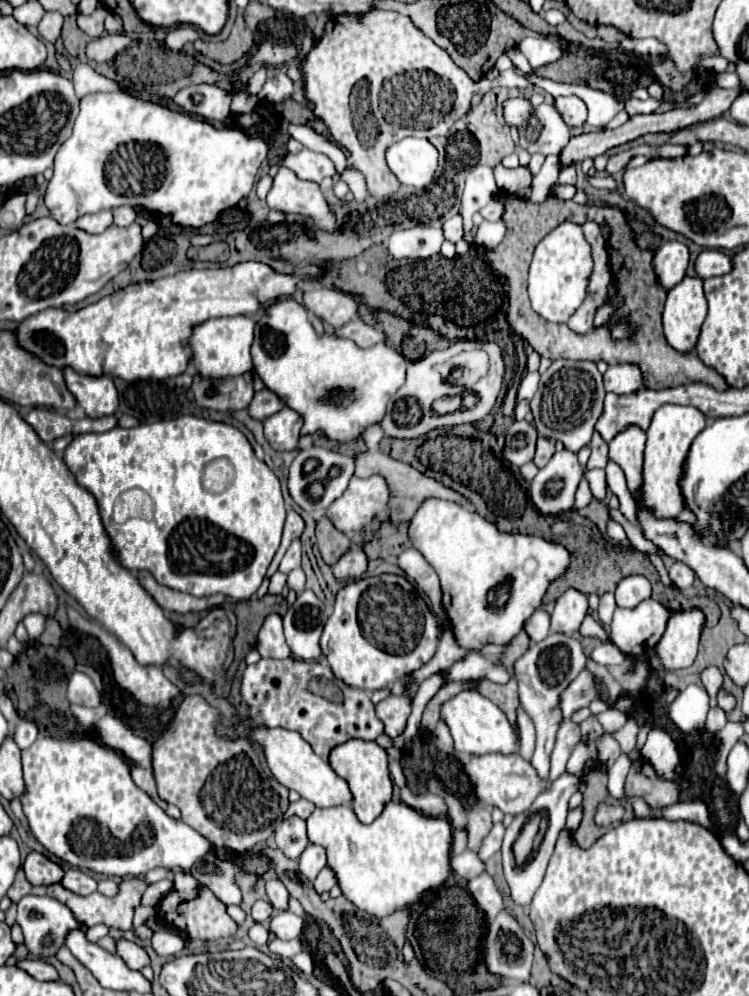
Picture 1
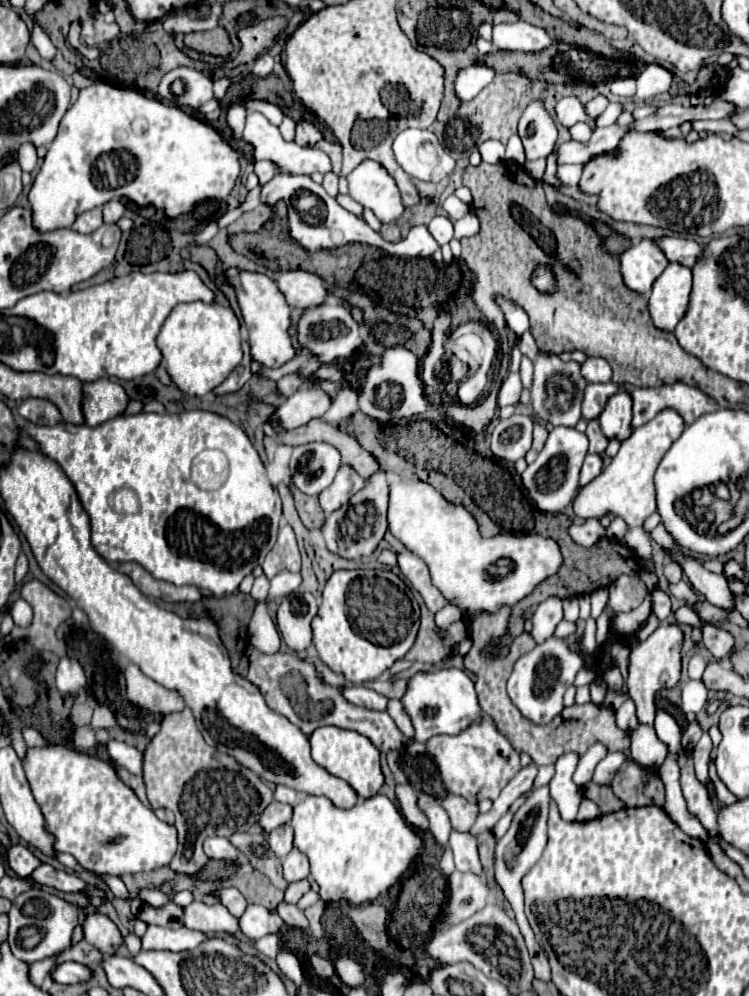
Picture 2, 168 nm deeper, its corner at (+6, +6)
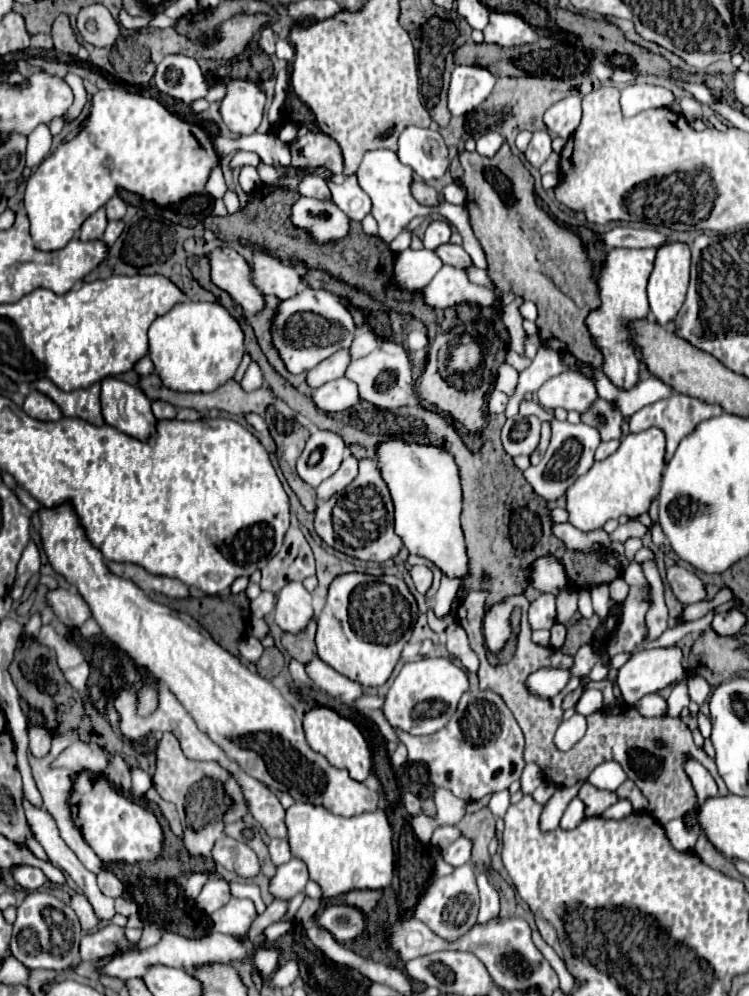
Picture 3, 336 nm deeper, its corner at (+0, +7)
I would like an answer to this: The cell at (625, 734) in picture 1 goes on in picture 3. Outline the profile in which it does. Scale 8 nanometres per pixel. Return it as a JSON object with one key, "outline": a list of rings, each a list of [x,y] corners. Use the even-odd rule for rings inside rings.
{"outline":[[[486,590],[470,592],[458,606],[456,620],[464,626],[468,638],[470,638],[470,648],[478,654],[480,658],[480,668],[478,668],[478,680],[480,680],[480,690],[490,690],[498,696],[502,696],[504,704],[512,710],[518,726],[524,732],[526,738],[526,750],[524,750],[524,760],[526,762],[536,762],[544,774],[544,778],[556,786],[574,786],[578,780],[586,780],[588,774],[602,762],[606,760],[618,760],[628,774],[628,778],[642,790],[642,794],[648,798],[650,806],[648,812],[662,824],[668,824],[674,818],[682,818],[686,812],[690,812],[696,806],[696,794],[690,786],[690,780],[682,768],[682,762],[686,756],[692,756],[704,764],[704,768],[710,770],[718,786],[718,794],[726,796],[729,794],[728,788],[719,775],[714,760],[704,754],[700,748],[696,748],[692,740],[692,730],[680,720],[680,718],[644,718],[636,712],[634,706],[622,706],[610,709],[610,712],[598,711],[587,719],[587,733],[572,750],[560,752],[554,746],[554,736],[556,728],[562,724],[563,709],[561,707],[564,696],[574,691],[580,685],[579,678],[572,676],[567,686],[558,696],[550,702],[538,700],[524,688],[524,680],[530,672],[538,670],[540,666],[558,666],[558,664],[570,664],[572,658],[562,654],[560,650],[554,648],[544,648],[540,644],[532,642],[532,630],[528,623],[527,613],[530,602],[525,596],[517,596],[517,607],[521,609],[520,632],[517,636],[516,654],[514,660],[502,666],[490,666],[486,660],[486,646],[484,646],[484,616],[486,616]],[[662,738],[666,742],[664,750],[658,750],[654,746],[654,740]]]}

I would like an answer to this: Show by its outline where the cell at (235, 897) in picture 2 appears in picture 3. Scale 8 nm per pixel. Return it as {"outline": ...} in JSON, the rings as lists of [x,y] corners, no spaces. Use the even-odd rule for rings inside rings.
{"outline":[[[208,880],[200,892],[200,896],[196,898],[196,904],[200,910],[204,910],[206,914],[216,912],[218,908],[222,908],[222,904],[228,904],[232,900],[230,894],[230,886],[226,880]]]}

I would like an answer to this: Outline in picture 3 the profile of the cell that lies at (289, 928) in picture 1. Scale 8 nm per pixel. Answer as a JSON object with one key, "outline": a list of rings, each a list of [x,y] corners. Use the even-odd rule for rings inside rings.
{"outline":[[[232,898],[226,906],[216,910],[210,920],[212,920],[212,932],[222,932],[222,934],[242,934],[250,924],[254,922],[256,908],[252,900],[240,900]]]}

